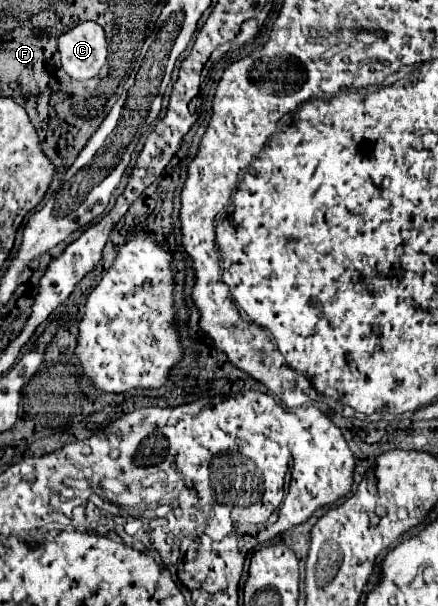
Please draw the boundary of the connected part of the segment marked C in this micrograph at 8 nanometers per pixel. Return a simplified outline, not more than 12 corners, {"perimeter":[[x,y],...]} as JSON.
{"perimeter":[[85,21],[59,37],[63,69],[79,81],[107,63],[105,31]]}

